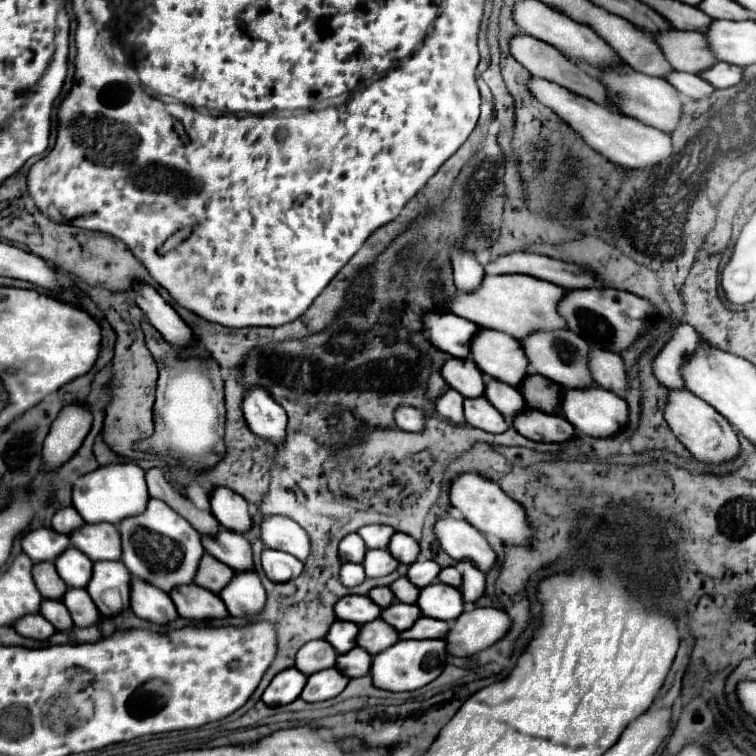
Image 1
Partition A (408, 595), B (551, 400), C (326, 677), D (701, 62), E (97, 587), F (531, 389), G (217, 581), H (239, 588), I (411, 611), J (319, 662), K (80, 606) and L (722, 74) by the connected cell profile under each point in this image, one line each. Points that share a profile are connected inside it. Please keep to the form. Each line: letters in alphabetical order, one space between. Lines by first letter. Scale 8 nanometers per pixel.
A
B F
C
D
E
G
H
I
J
K
L

